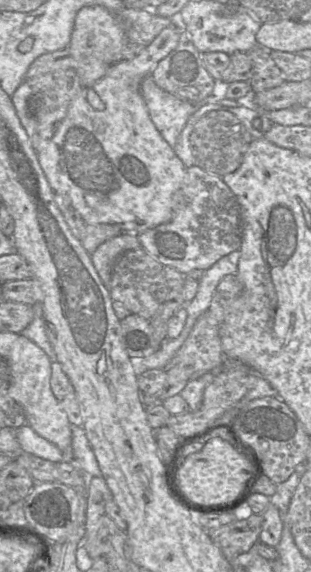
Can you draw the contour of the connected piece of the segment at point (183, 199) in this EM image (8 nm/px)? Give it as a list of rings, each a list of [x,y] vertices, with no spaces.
[[[197,165],[188,167],[181,187],[172,198],[173,216],[169,222],[138,233],[138,240],[153,258],[163,266],[171,266],[186,275],[193,270],[207,270],[229,253],[240,250],[242,241],[241,208],[232,190],[221,177],[210,174]]]

